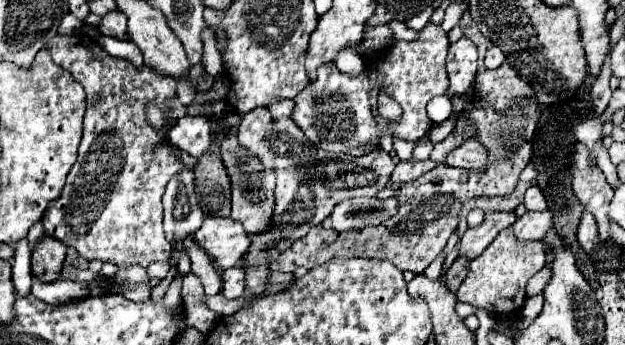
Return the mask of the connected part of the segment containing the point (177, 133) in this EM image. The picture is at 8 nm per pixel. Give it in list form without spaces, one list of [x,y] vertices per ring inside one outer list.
[[[183,116],[171,126],[167,138],[175,148],[201,158],[211,144],[211,124],[205,116]]]

